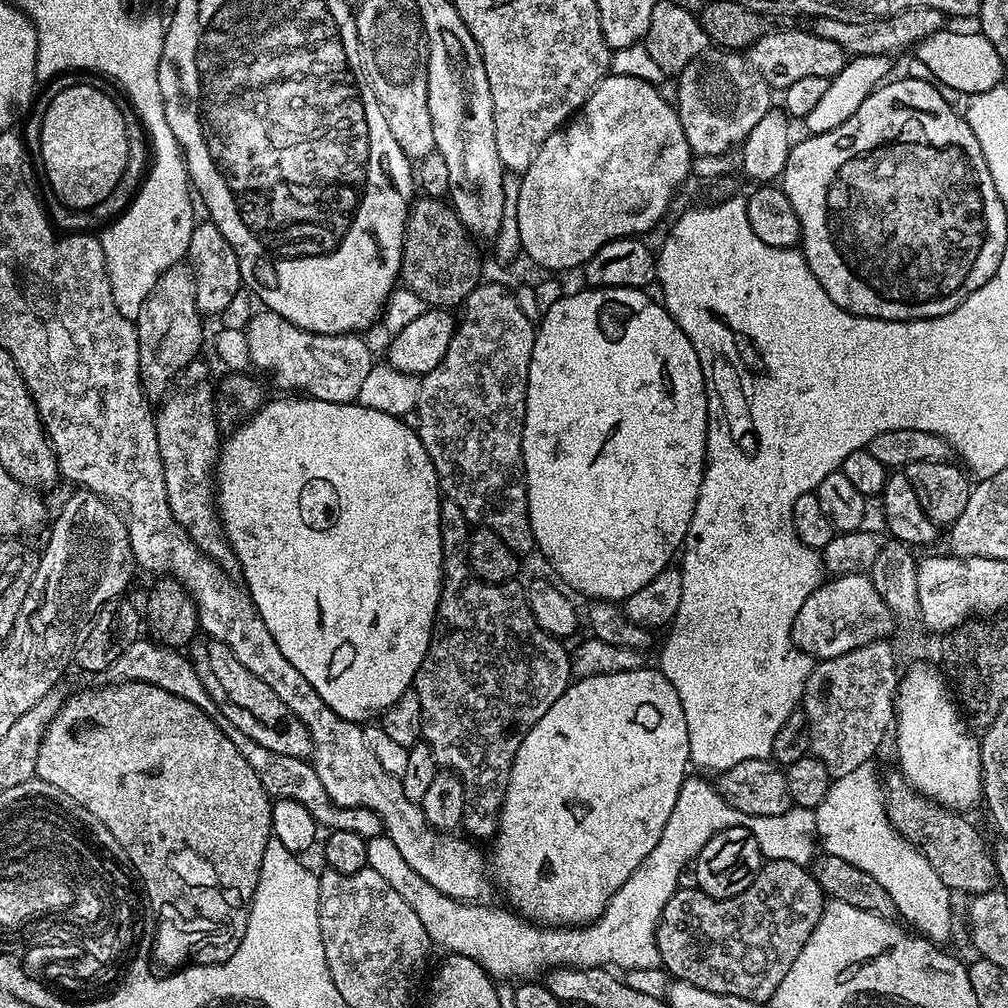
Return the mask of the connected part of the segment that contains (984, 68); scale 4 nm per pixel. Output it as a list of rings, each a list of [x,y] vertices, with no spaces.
[[[950,28],[940,29],[917,44],[914,55],[924,62],[929,75],[941,87],[960,92],[962,96],[985,93],[986,90],[997,88],[1003,81],[1002,76],[1006,74],[993,43],[976,30],[958,32]]]

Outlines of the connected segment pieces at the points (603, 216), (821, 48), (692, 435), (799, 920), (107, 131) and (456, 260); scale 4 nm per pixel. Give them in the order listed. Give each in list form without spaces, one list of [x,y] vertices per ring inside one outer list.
[[[609,74],[604,77],[604,81],[586,98],[579,112],[546,142],[538,150],[534,162],[519,177],[520,189],[518,190],[517,220],[518,231],[521,235],[521,246],[523,255],[529,256],[540,268],[549,268],[552,272],[564,272],[567,268],[579,269],[592,257],[606,242],[621,238],[636,238],[640,232],[648,232],[664,215],[668,212],[668,207],[672,204],[672,195],[684,184],[684,179],[689,179],[692,170],[692,160],[694,153],[690,142],[686,142],[686,130],[682,130],[680,113],[674,107],[671,99],[664,100],[660,93],[661,89],[655,84],[646,82],[642,78],[630,78],[629,76],[618,76]]]
[[[788,28],[785,32],[765,31],[758,42],[754,42],[746,50],[748,61],[766,78],[773,89],[783,90],[801,78],[831,78],[843,70],[846,54],[838,42],[830,42],[827,38],[818,38],[815,31],[799,32],[796,28]]]
[[[585,287],[583,291],[564,296],[554,301],[549,308],[547,305],[538,321],[534,350],[530,354],[526,414],[522,430],[524,485],[528,488],[530,530],[536,539],[535,547],[538,552],[540,548],[549,566],[556,571],[555,579],[573,593],[581,592],[592,600],[623,602],[630,598],[630,594],[642,590],[650,578],[658,578],[658,574],[662,574],[662,570],[673,563],[672,555],[681,551],[690,518],[694,518],[708,458],[708,391],[704,385],[698,354],[690,338],[686,338],[678,322],[674,322],[659,299],[651,300],[647,296],[649,293],[639,288]]]
[[[769,860],[761,863],[760,872],[754,878],[754,882],[750,882],[750,886],[746,886],[746,890],[737,896],[730,898],[714,898],[707,896],[699,888],[682,889],[677,888],[676,893],[670,898],[670,902],[666,902],[666,906],[660,915],[660,921],[656,927],[656,945],[658,946],[658,954],[663,971],[669,972],[669,977],[685,980],[694,986],[698,986],[702,990],[710,990],[714,994],[722,994],[723,996],[737,996],[743,1000],[755,1000],[757,1002],[771,1001],[772,996],[778,990],[778,986],[782,982],[782,978],[786,978],[786,970],[790,970],[790,966],[794,966],[794,958],[798,958],[798,954],[802,950],[802,946],[806,946],[806,942],[810,938],[810,934],[814,930],[814,926],[818,924],[818,918],[824,912],[826,897],[824,891],[818,886],[818,882],[812,877],[811,871],[803,864],[795,864],[794,862],[786,862],[785,860]]]
[[[72,84],[53,96],[40,124],[40,156],[48,182],[68,207],[65,209],[90,209],[100,204],[102,198],[106,198],[106,194],[110,194],[114,186],[120,184],[120,178],[128,165],[128,134],[117,101],[112,101],[100,89],[90,84]]]
[[[431,198],[413,199],[404,231],[400,280],[407,288],[414,290],[425,305],[449,310],[455,309],[455,304],[463,305],[482,280],[480,256],[472,243],[473,237],[451,203]]]

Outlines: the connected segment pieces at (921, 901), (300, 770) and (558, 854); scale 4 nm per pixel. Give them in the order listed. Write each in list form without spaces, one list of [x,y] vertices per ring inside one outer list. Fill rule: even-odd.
[[[866,763],[858,766],[854,774],[837,776],[833,779],[828,797],[821,802],[819,808],[815,809],[818,822],[816,839],[819,847],[827,855],[842,858],[842,862],[850,862],[850,866],[858,866],[858,870],[870,874],[870,878],[874,878],[874,882],[879,882],[882,890],[886,890],[886,894],[894,898],[899,919],[902,918],[906,923],[913,924],[926,939],[933,940],[936,944],[944,944],[952,936],[953,893],[942,882],[942,878],[934,874],[934,866],[930,866],[924,855],[905,836],[901,836],[900,831],[890,822],[888,809],[884,806],[882,780],[879,775],[876,777],[872,767],[871,763]]]
[[[229,727],[228,736],[238,746],[242,758],[250,762],[250,766],[258,774],[262,786],[268,791],[269,797],[281,800],[297,800],[306,806],[312,817],[316,819],[317,825],[321,829],[336,831],[353,831],[363,838],[379,836],[385,831],[385,821],[374,810],[369,808],[343,808],[334,803],[330,794],[326,794],[326,786],[322,786],[322,778],[318,778],[316,769],[312,767],[308,760],[290,758],[282,754],[274,754],[266,750],[266,746],[258,746],[249,736],[244,736],[238,729]]]
[[[645,666],[634,670],[622,670],[618,674],[598,674],[573,679],[567,690],[534,722],[534,726],[522,738],[522,746],[518,746],[518,754],[514,754],[514,762],[510,770],[510,778],[506,786],[504,801],[500,807],[500,821],[496,827],[496,835],[491,841],[490,872],[495,883],[508,895],[507,903],[523,919],[545,926],[579,926],[597,920],[606,910],[610,898],[642,866],[642,862],[658,846],[662,838],[662,830],[666,830],[666,822],[670,822],[670,814],[674,810],[674,802],[678,802],[678,790],[682,790],[682,782],[690,772],[690,734],[686,730],[686,714],[682,710],[682,702],[678,698],[678,690],[655,667]]]

